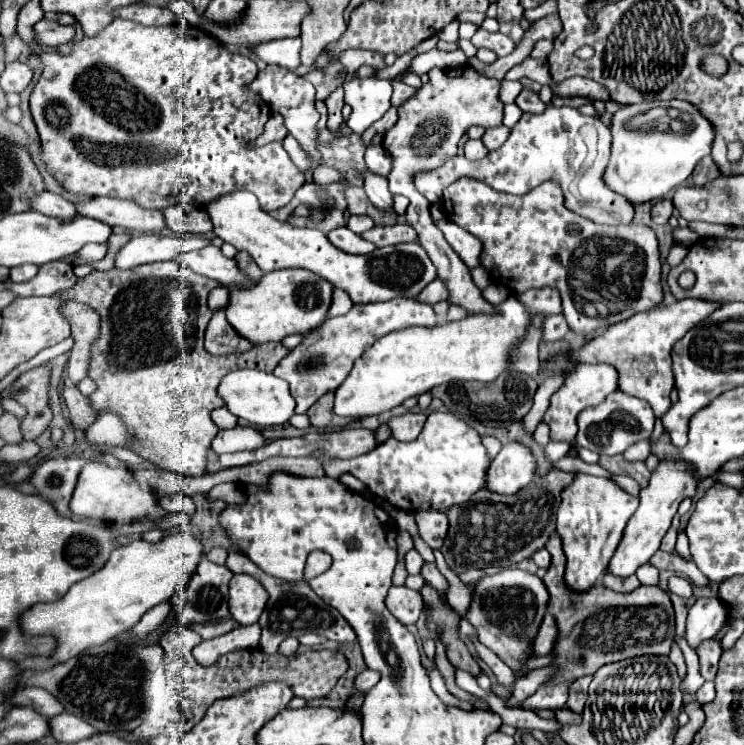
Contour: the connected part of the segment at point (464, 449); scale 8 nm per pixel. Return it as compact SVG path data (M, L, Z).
M434 411L428 415L418 439L410 443L400 443L390 437L356 459L328 459L328 463L322 465L330 477L352 473L366 483L374 495L388 499L394 507L406 505L402 507L406 511L422 511L424 507L426 511L448 513L454 505L468 503L468 499L484 487L490 457L476 429L450 411Z

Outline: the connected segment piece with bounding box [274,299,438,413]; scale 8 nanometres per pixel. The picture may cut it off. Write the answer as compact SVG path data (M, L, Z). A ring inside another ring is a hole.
M390 299L384 303L368 303L368 305L354 305L346 315L342 317L332 317L328 321L324 321L320 327L316 327L312 333L306 333L304 339L278 363L278 367L274 369L274 375L284 379L290 385L290 393L296 399L296 413L306 413L310 405L314 405L324 393L328 391L336 391L340 387L340 383L348 377L348 373L352 371L354 361L368 349L372 347L372 343L392 331L398 329L406 329L412 325L426 325L432 327L436 325L436 315L432 313L432 307L426 303L418 303L416 299Z

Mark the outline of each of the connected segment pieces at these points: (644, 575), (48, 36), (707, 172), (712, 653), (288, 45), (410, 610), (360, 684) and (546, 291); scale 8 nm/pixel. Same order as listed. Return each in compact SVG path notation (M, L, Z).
M642 565L636 571L636 577L640 579L642 585L658 585L658 569L652 565Z
M42 19L34 25L34 29L36 29L36 39L48 47L58 47L74 39L74 27L64 27L58 21Z
M708 155L696 165L696 171L692 173L692 183L694 187L704 187L712 183L712 179L720 179L720 171L716 171L716 163L712 163L712 157Z
M700 643L700 647L696 649L698 657L700 657L700 673L706 681L714 681L716 673L718 673L718 661L722 655L722 649L718 643Z
M280 39L254 47L264 63L274 63L286 69L296 69L300 65L300 39Z
M402 585L402 587L392 587L388 591L386 607L402 625L412 625L418 621L422 609L424 609L424 603L422 603L422 595L418 591L412 591Z
M366 669L366 671L362 671L362 673L358 675L358 679L356 679L356 689L366 693L366 691L370 691L378 681L380 681L380 673L378 673L378 671L372 671L372 669Z
M544 287L544 289L530 289L526 293L516 293L516 299L520 299L520 303L524 303L528 307L530 319L534 319L536 315L558 315L562 313L562 303L560 303L560 295L556 289L552 287Z

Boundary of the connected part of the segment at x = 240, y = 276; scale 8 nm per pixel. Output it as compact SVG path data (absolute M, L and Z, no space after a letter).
M208 245L208 247L198 249L198 251L182 253L176 261L182 263L184 267L208 277L208 279L222 283L230 291L248 289L248 287L256 285L254 279L250 279L248 275L244 275L244 271L240 271L236 259L224 257L222 251L214 245Z

